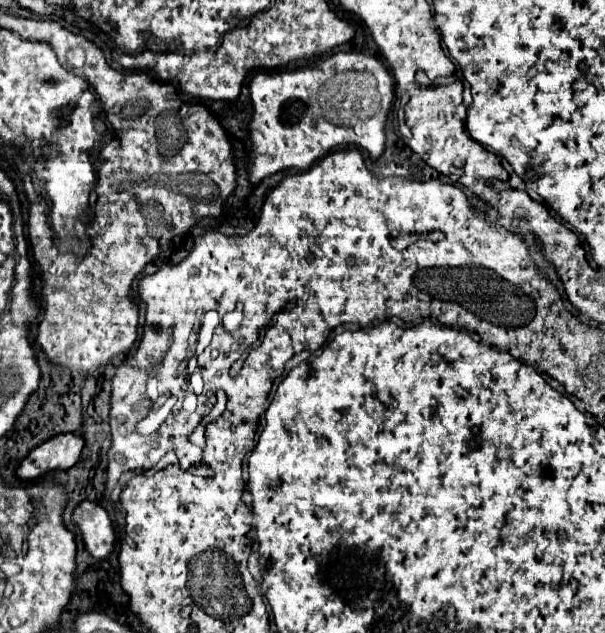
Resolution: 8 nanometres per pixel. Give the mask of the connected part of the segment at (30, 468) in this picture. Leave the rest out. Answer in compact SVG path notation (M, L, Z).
M61 433L35 447L27 459L19 465L17 475L21 479L35 479L43 473L57 469L71 469L83 449L83 437L75 433Z

